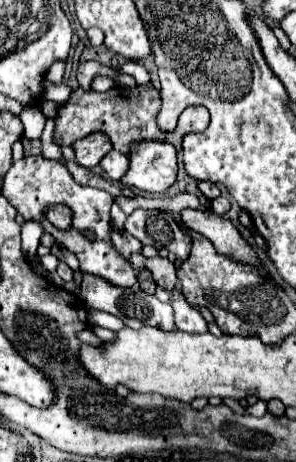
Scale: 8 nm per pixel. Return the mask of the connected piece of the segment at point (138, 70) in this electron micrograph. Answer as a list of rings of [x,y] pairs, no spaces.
[[[125,62],[123,66],[119,66],[119,71],[123,74],[131,74],[137,80],[137,84],[149,82],[149,72],[139,62]]]

